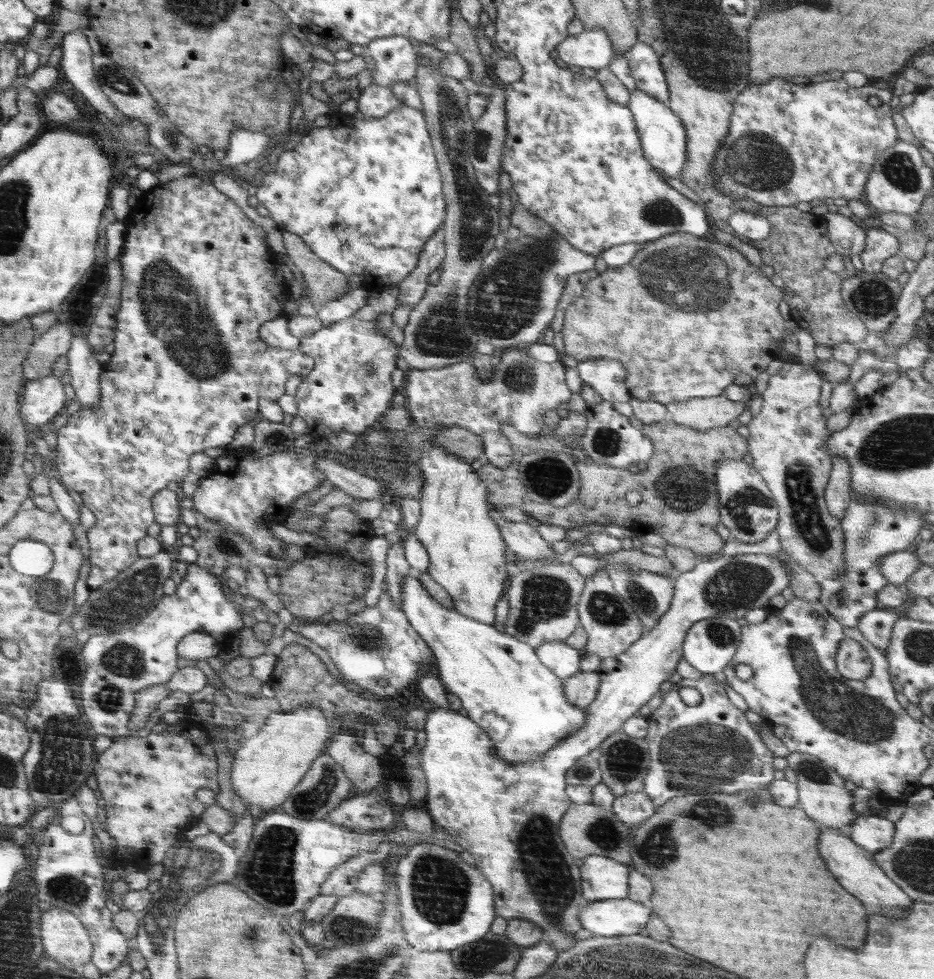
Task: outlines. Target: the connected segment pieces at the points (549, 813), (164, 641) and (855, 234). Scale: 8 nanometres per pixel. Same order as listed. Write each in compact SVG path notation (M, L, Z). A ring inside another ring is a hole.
M738 554L721 558L706 557L689 571L677 574L674 586L674 601L668 613L658 621L649 632L644 632L640 640L630 645L624 653L617 657L603 658L597 671L601 676L601 687L597 698L588 705L587 722L573 734L561 740L554 748L536 762L524 762L512 766L505 760L493 756L493 741L485 730L478 726L473 719L458 711L438 707L428 712L425 720L426 745L421 748L421 766L425 772L428 793L426 797L427 810L436 827L447 830L460 844L464 851L472 854L476 863L472 866L479 868L482 874L493 886L496 909L498 914L508 919L521 918L533 922L543 930L544 942L554 945L558 952L569 949L574 945L574 932L581 928L577 914L585 907L587 900L583 898L581 889L581 874L565 849L560 835L561 820L572 804L566 790L568 770L581 757L591 750L600 747L612 733L616 733L625 720L636 715L636 712L660 690L660 684L670 678L676 670L676 664L682 658L680 642L685 642L684 636L695 622L713 617L725 617L735 621L744 621L745 614L756 608L769 608L769 601L781 594L790 585L790 569L780 563L777 554Z
M190 563L186 576L177 585L176 592L165 595L135 628L99 633L88 639L81 653L87 664L87 670L84 676L86 680L82 682L80 690L82 694L80 701L84 714L90 720L96 734L110 736L114 740L128 736L145 737L162 720L162 714L174 712L182 706L188 707L191 704L188 693L175 690L160 701L144 728L132 732L128 728L128 720L136 704L136 693L156 685L168 684L172 680L174 672L178 670L176 662L179 654L176 654L176 646L183 638L189 633L203 631L226 643L235 630L240 630L244 626L242 616L236 604L228 600L222 582L222 579L198 568L196 563Z
M837 213L825 216L830 242L840 255L860 254L866 246L866 227L854 218Z

